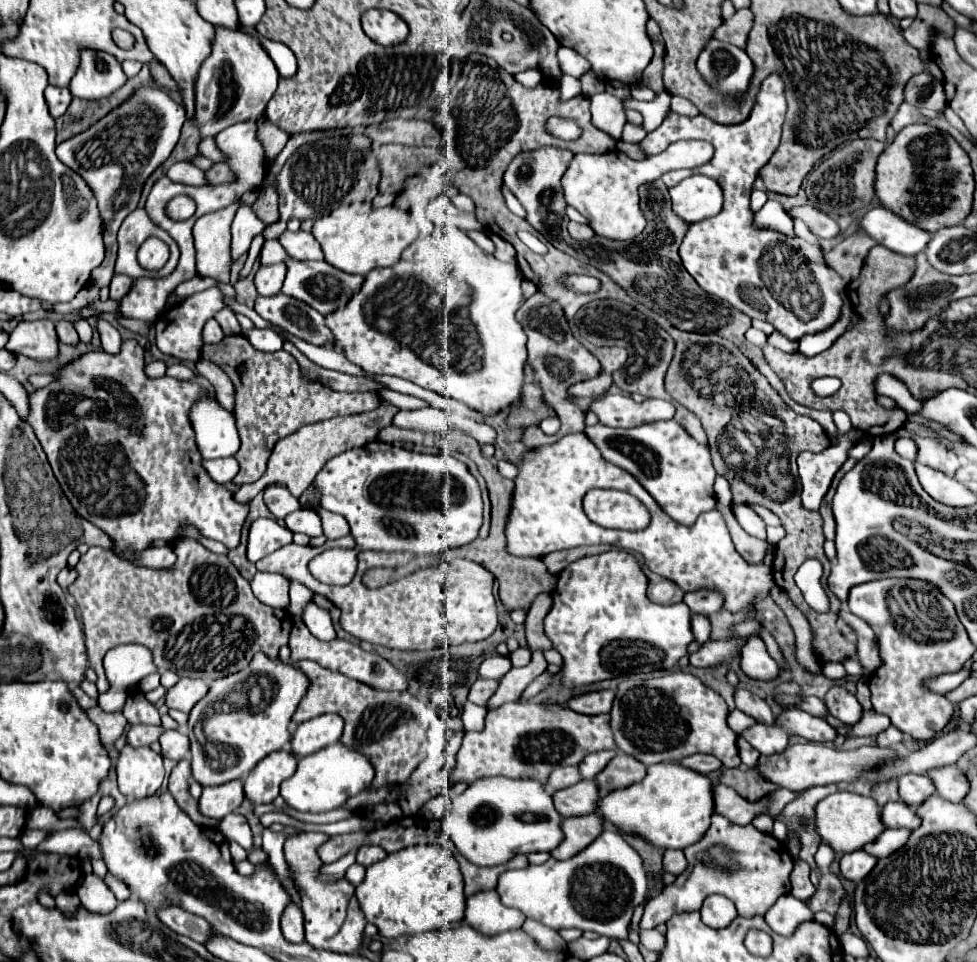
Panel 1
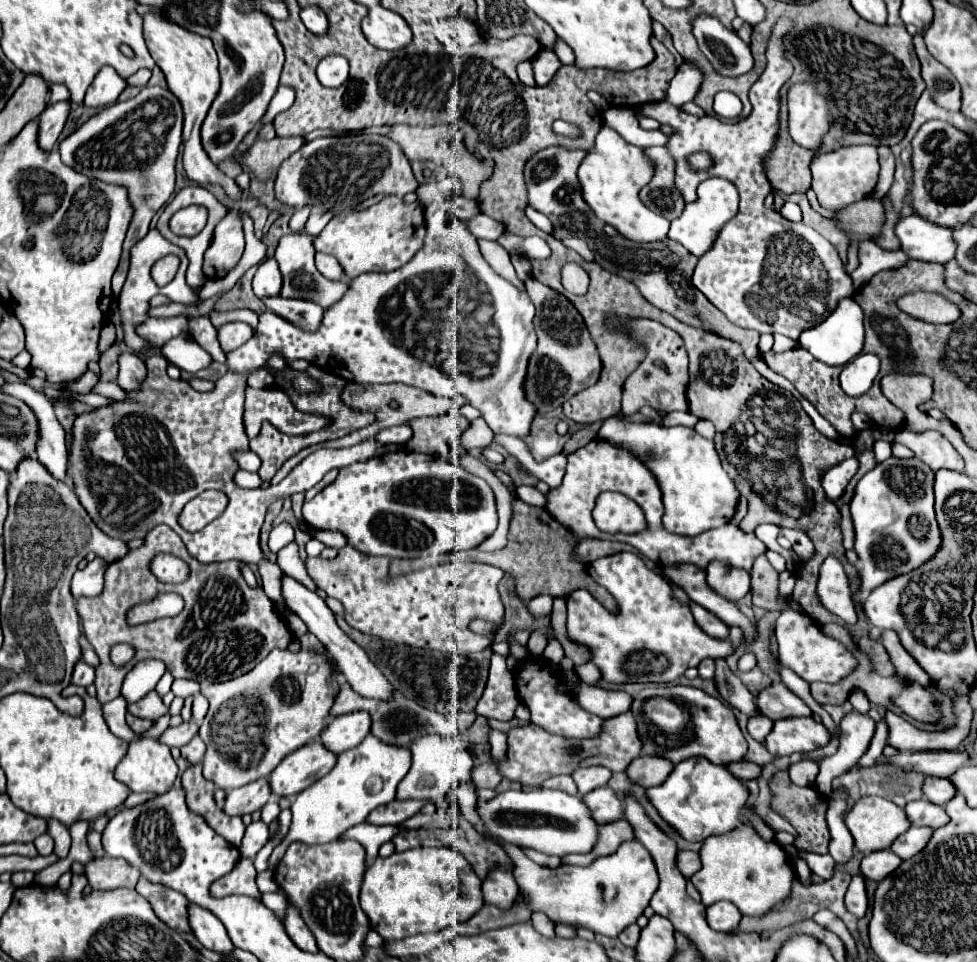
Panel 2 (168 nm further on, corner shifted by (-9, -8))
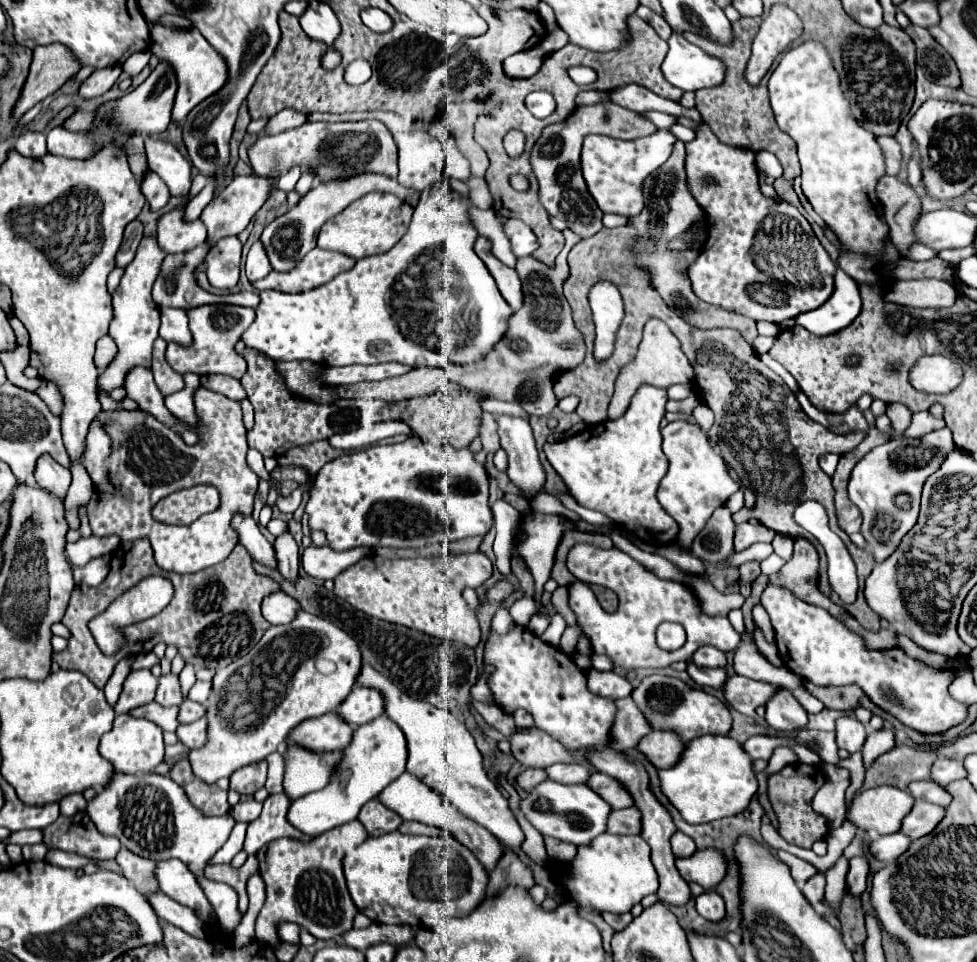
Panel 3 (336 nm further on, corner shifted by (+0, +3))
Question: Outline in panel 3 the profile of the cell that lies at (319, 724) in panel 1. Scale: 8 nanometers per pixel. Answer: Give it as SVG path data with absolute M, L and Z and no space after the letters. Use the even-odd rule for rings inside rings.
M355 686L337 708L339 718L351 726L361 726L383 714L383 696L377 690Z

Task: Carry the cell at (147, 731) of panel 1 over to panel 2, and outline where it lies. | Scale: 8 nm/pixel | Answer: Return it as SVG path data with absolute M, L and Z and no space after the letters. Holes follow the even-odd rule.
M186 721L186 723L178 725L178 727L168 727L168 729L164 731L164 735L160 737L160 741L166 743L168 747L182 747L182 745L186 745L196 733L198 733L198 723Z

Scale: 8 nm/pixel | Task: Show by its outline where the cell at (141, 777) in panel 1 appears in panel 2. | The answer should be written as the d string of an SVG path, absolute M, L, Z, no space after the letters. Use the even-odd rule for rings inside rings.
M142 737L142 739L134 739L134 741L128 743L128 751L122 757L122 761L118 763L114 775L116 775L118 781L122 781L124 785L128 785L128 789L134 791L134 793L150 791L150 793L162 795L176 781L178 765L172 759L170 749L164 743L160 743L158 739L152 739L152 737Z

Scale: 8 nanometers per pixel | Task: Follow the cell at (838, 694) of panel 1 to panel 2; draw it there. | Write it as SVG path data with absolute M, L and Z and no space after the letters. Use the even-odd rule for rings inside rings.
M850 713L840 723L840 747L830 759L822 759L820 773L816 777L816 789L822 795L832 793L832 779L842 775L846 769L854 767L858 759L866 753L870 739L876 731L876 723L868 715Z

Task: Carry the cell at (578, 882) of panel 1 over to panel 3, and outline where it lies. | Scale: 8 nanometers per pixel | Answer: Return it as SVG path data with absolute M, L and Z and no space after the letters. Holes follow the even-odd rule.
M603 834L589 844L577 846L577 856L567 864L551 864L557 884L569 894L569 900L579 904L581 910L603 914L629 912L647 894L655 894L659 888L657 872L651 864L649 844L641 836L613 836Z

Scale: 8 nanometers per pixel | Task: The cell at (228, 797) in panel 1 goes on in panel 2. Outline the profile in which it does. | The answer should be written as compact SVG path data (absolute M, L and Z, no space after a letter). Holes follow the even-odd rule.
M258 779L256 783L250 783L246 787L240 787L236 791L230 791L226 795L224 811L228 815L246 815L262 809L268 799L272 797L270 781L268 779Z

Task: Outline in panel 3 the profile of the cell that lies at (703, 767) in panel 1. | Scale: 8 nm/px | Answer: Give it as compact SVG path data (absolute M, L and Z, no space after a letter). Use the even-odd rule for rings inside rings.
M753 736L753 738L749 738L745 744L743 744L743 748L745 748L745 752L753 758L753 760L769 760L771 758L771 754L773 754L773 750L777 748L777 746L793 746L793 744L797 744L793 738L775 738L775 736Z

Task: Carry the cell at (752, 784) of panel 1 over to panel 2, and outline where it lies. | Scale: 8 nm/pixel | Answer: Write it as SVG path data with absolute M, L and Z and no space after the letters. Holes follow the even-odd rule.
M778 771L770 783L772 789L772 809L782 815L784 819L790 821L790 825L796 829L796 849L806 851L806 853L828 853L828 843L830 843L830 831L826 825L826 809L828 801L824 795L812 785L812 787L798 787L790 781L786 771Z

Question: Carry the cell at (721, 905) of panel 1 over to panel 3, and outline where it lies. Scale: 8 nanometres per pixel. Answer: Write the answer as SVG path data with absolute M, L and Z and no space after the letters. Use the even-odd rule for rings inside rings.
M703 892L701 896L695 898L695 904L697 904L697 912L711 920L711 922L719 922L723 916L725 916L725 902L723 898L717 894L717 892Z

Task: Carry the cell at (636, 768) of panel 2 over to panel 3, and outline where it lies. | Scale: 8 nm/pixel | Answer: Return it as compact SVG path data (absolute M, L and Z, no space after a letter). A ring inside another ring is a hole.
M653 730L647 736L643 736L637 744L637 750L641 754L645 754L645 758L657 768L671 768L673 764L677 764L681 752L683 752L683 740L667 730Z

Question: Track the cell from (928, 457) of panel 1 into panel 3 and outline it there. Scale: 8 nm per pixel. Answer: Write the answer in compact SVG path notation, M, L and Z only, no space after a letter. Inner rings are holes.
M915 412L913 420L911 420L907 432L903 432L903 436L917 440L917 438L921 438L921 436L925 436L929 432L935 432L935 430L939 430L943 426L945 426L945 422L933 418L929 412Z

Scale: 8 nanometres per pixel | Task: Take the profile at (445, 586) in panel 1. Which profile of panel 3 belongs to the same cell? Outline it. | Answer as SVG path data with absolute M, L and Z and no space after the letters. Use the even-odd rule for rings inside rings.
M479 550L433 558L365 558L335 578L335 594L367 616L401 624L440 640L463 642L475 648L481 640L481 630L475 614L469 612L461 592L465 588L479 588L491 576L491 572L491 560Z

